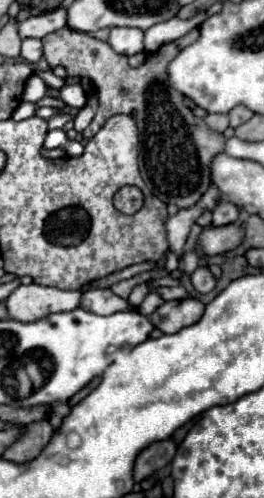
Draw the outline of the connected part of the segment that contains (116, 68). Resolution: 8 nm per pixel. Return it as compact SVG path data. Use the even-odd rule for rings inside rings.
M68 27L54 31L42 39L44 57L50 67L62 65L70 75L88 77L98 91L98 111L92 123L84 129L84 137L92 139L104 121L116 113L128 113L134 117L140 131L140 175L146 187L162 201L178 207L192 207L210 187L210 163L212 157L224 151L224 135L210 129L204 119L196 117L190 107L184 105L184 95L168 83L166 65L190 43L198 39L198 29L192 29L174 43L162 45L156 53L150 53L140 67L130 67L126 55L114 53L106 41L98 41L86 33L72 31Z

